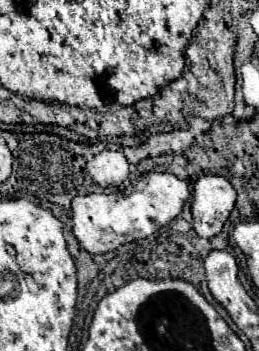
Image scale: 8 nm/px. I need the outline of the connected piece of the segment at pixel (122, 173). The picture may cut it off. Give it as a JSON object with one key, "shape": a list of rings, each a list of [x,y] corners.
{"shape":[[[104,149],[88,163],[88,173],[100,187],[118,187],[130,175],[130,163],[122,151]]]}

